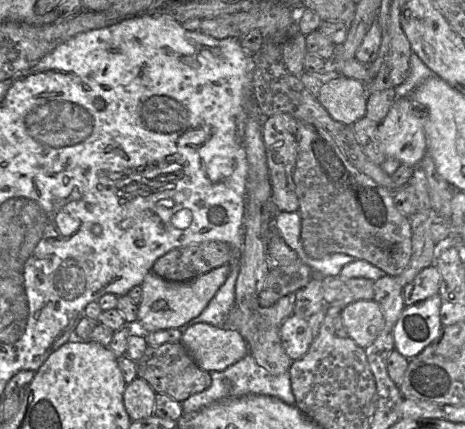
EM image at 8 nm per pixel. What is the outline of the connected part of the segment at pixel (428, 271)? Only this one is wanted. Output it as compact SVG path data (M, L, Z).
M434 264L422 269L417 276L403 288L403 302L411 306L439 294L440 274Z

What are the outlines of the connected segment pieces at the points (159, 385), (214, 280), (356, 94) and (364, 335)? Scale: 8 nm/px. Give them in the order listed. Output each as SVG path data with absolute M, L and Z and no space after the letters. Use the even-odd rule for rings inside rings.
M181 342L148 345L143 356L135 362L138 377L146 380L156 393L166 394L180 403L211 385L210 373L195 363Z
M225 264L186 282L165 280L148 272L142 283L143 297L138 306L136 328L142 333L149 333L162 329L180 328L197 317L208 305L210 300L226 281L230 273L230 266Z
M328 75L317 96L336 121L352 125L365 116L368 93L361 81L342 75Z
M359 300L343 307L339 313L348 337L365 349L380 334L384 318L375 300Z

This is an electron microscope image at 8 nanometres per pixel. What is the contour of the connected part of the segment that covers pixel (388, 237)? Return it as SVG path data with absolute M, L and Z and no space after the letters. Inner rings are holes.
M298 122L298 151L293 173L301 217L301 242L305 253L314 259L329 254L347 254L378 267L396 277L408 265L412 253L412 229L409 217L400 213L393 202L393 192L359 171L344 155L331 135L312 124Z

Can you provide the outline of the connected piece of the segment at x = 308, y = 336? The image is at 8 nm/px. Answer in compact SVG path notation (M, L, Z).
M294 314L279 326L279 335L283 349L292 361L303 357L314 339L307 319Z

